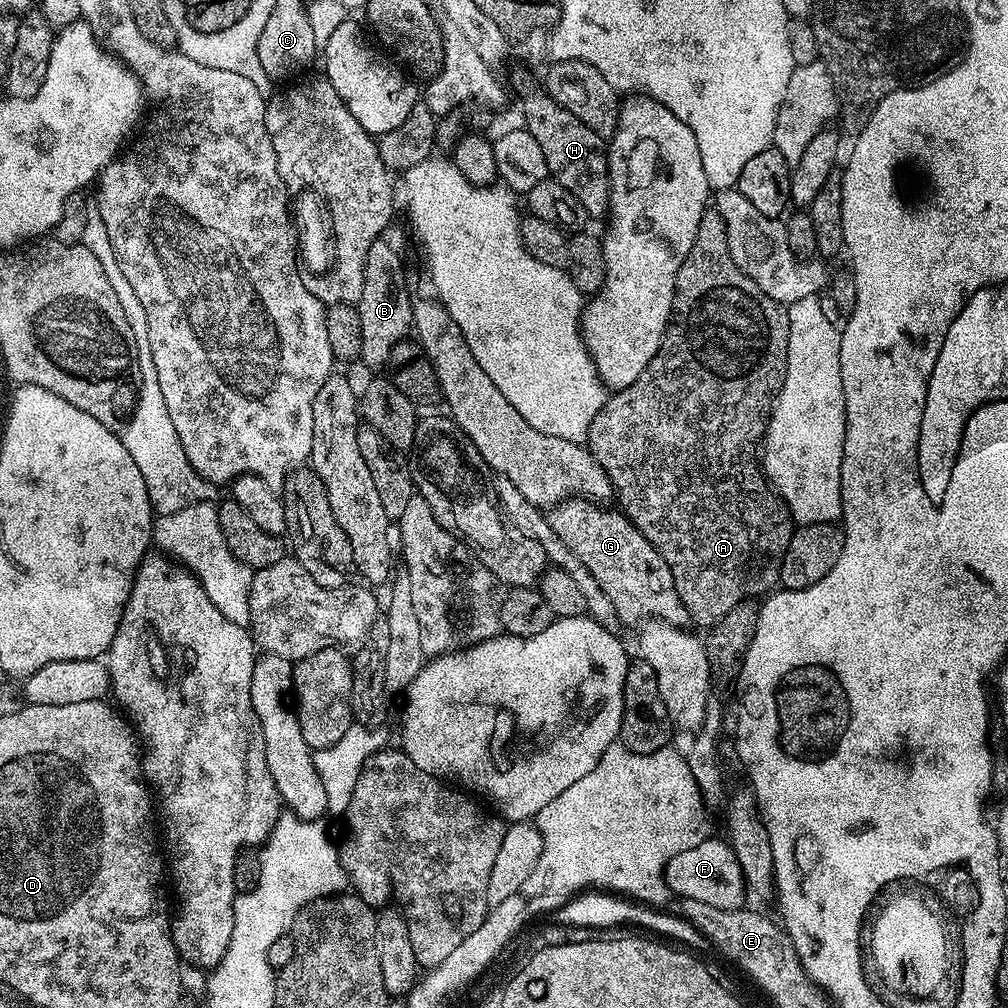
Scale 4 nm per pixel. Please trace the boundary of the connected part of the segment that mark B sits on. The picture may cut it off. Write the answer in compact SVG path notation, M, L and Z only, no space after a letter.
M383 239L376 240L370 246L370 254L366 258L366 286L362 286L362 298L358 309L362 322L362 350L359 359L368 368L383 369L388 363L388 355L393 346L409 335L412 328L413 297L408 297L408 288L404 285L404 264L392 244L384 244Z

